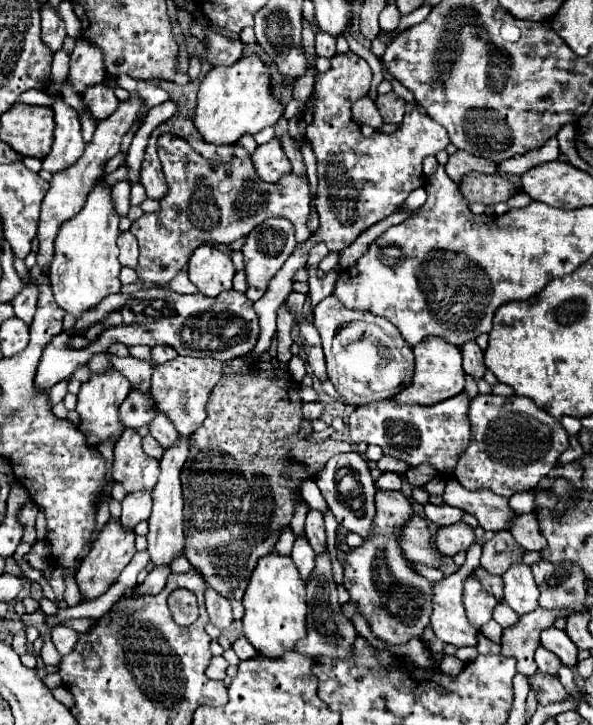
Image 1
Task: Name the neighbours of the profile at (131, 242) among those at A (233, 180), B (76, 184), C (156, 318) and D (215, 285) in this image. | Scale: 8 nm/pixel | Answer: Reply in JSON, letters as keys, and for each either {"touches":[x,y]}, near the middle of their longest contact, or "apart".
{"A":{"touches":[138,245]},"B":"apart","C":"apart","D":"apart"}

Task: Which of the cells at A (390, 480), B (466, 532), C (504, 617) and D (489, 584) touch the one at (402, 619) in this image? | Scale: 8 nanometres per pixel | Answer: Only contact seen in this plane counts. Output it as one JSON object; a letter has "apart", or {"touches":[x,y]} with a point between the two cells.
{"A":{"touches":[388,490]},"B":"apart","C":"apart","D":"apart"}

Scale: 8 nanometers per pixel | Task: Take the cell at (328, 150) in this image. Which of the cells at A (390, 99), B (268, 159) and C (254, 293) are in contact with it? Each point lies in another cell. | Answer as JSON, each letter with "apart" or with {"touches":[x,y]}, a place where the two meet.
{"A":{"touches":[403,117]},"B":"apart","C":{"touches":[276,272]}}

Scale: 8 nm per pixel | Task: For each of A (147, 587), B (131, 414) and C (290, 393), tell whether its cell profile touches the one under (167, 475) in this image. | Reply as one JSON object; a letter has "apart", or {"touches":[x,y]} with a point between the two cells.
{"A":{"touches":[160,566]},"B":"apart","C":{"touches":[182,495]}}

